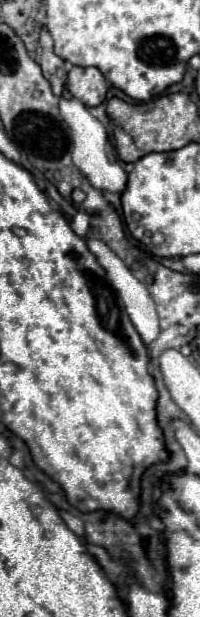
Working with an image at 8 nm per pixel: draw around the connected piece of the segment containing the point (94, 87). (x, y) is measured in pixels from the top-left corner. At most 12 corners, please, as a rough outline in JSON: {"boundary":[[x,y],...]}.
{"boundary":[[72,67],[70,95],[88,107],[106,99],[106,79],[96,67]]}

